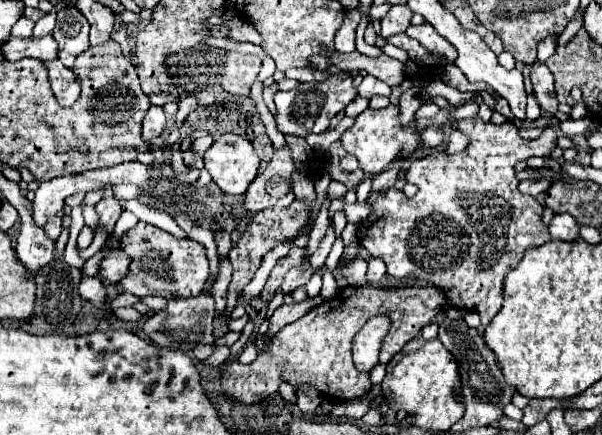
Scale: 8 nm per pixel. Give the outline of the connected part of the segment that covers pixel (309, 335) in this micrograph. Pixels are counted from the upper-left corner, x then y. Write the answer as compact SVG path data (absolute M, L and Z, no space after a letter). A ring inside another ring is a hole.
M374 284L366 286L346 286L338 292L334 300L326 300L312 308L300 320L284 326L274 336L258 334L256 348L258 356L252 364L242 364L238 358L222 364L222 390L230 400L252 404L278 390L280 380L298 384L312 384L324 396L334 398L354 398L370 390L370 378L366 372L358 372L352 360L354 336L360 328L374 316L386 316L390 320L390 330L382 340L380 360L388 362L396 352L402 350L406 342L418 336L420 328L430 324L438 308L444 304L444 294L430 284L410 286L410 288L380 288Z

